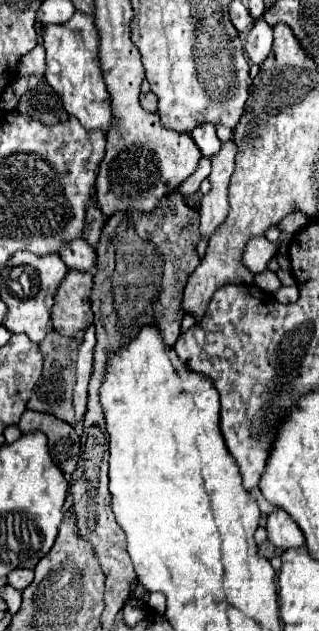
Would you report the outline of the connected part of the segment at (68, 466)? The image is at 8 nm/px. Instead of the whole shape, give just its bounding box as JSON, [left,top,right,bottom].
[18,411,80,479]

